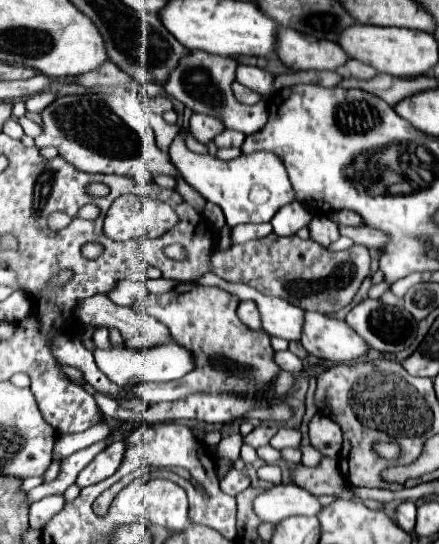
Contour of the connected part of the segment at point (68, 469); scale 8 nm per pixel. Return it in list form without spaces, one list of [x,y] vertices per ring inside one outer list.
[[[101,440],[101,442],[97,442],[97,444],[89,446],[89,448],[83,448],[83,450],[75,452],[75,454],[67,456],[65,460],[61,460],[61,472],[59,472],[59,476],[57,476],[55,480],[43,482],[41,486],[37,486],[37,488],[33,488],[31,492],[27,492],[27,500],[29,500],[29,502],[37,502],[37,500],[41,500],[43,496],[63,494],[63,492],[75,482],[77,474],[79,474],[103,448],[107,448],[107,446],[109,446],[109,442],[107,442],[107,440]]]

